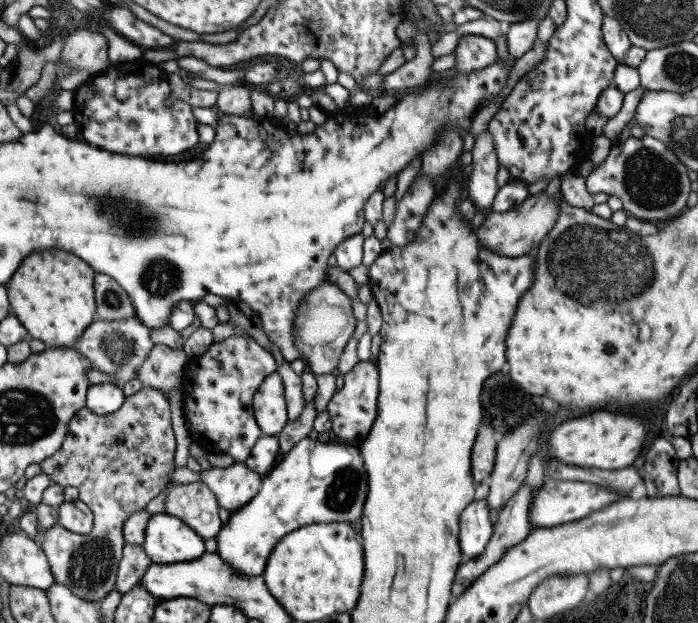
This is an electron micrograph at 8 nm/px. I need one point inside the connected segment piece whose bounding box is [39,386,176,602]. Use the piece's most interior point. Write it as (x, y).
(118, 462)

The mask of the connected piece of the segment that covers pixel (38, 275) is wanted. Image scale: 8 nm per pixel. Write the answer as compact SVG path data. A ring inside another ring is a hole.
M41 250L29 254L5 284L11 314L27 328L29 339L37 338L48 348L71 347L93 322L93 270L63 250Z

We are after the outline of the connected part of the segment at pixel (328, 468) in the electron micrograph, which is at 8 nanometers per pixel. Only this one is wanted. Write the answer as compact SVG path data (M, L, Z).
M306 436L279 457L273 468L262 476L257 494L247 501L247 505L241 505L237 510L230 512L228 521L222 524L214 537L216 542L214 553L243 576L261 575L271 549L279 539L296 528L323 522L356 524L366 499L368 479L357 446L334 439L320 443L317 439L311 441Z

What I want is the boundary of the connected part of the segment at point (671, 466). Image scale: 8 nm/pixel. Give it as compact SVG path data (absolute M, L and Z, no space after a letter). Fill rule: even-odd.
M657 438L643 456L642 482L646 496L663 497L679 495L678 480L676 479L677 458L673 445L667 438Z

